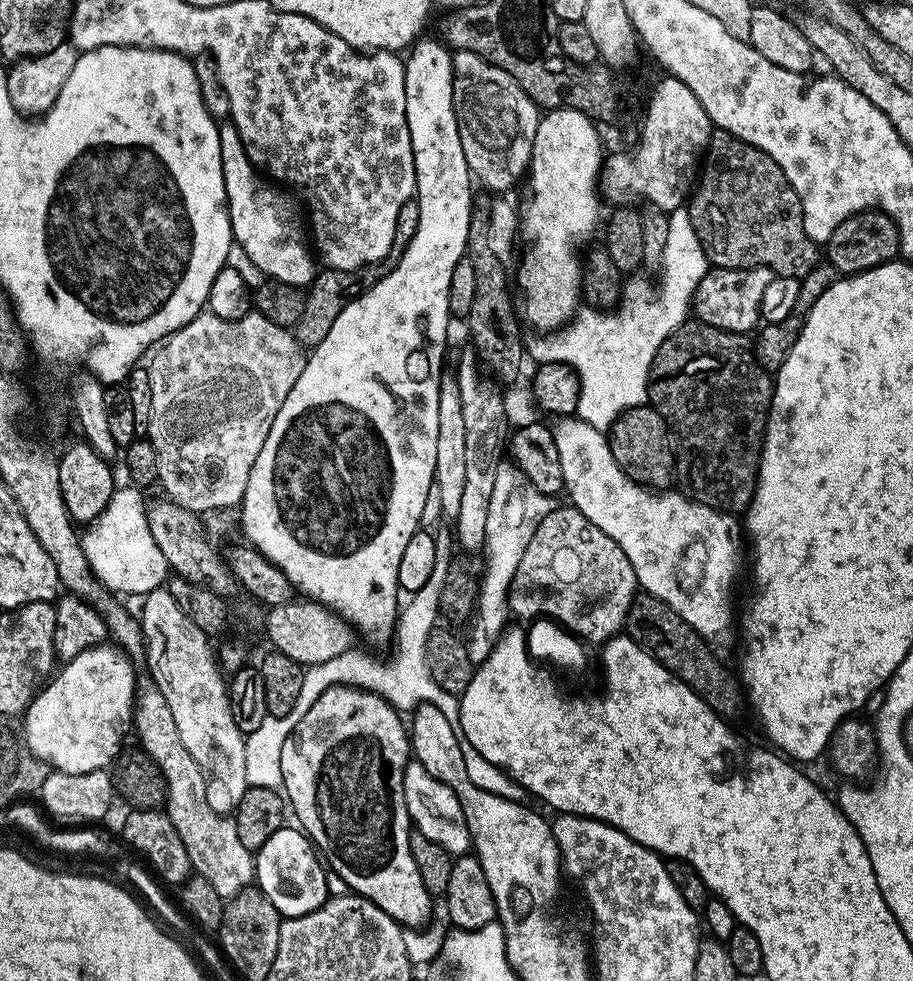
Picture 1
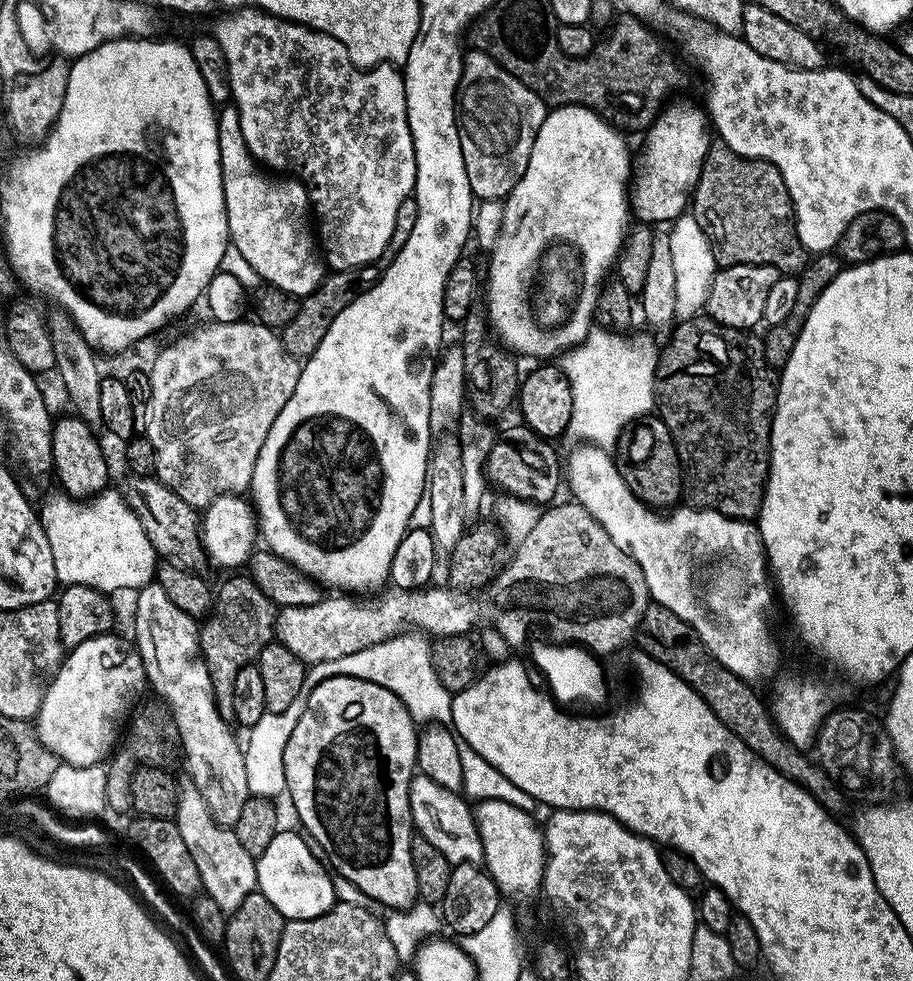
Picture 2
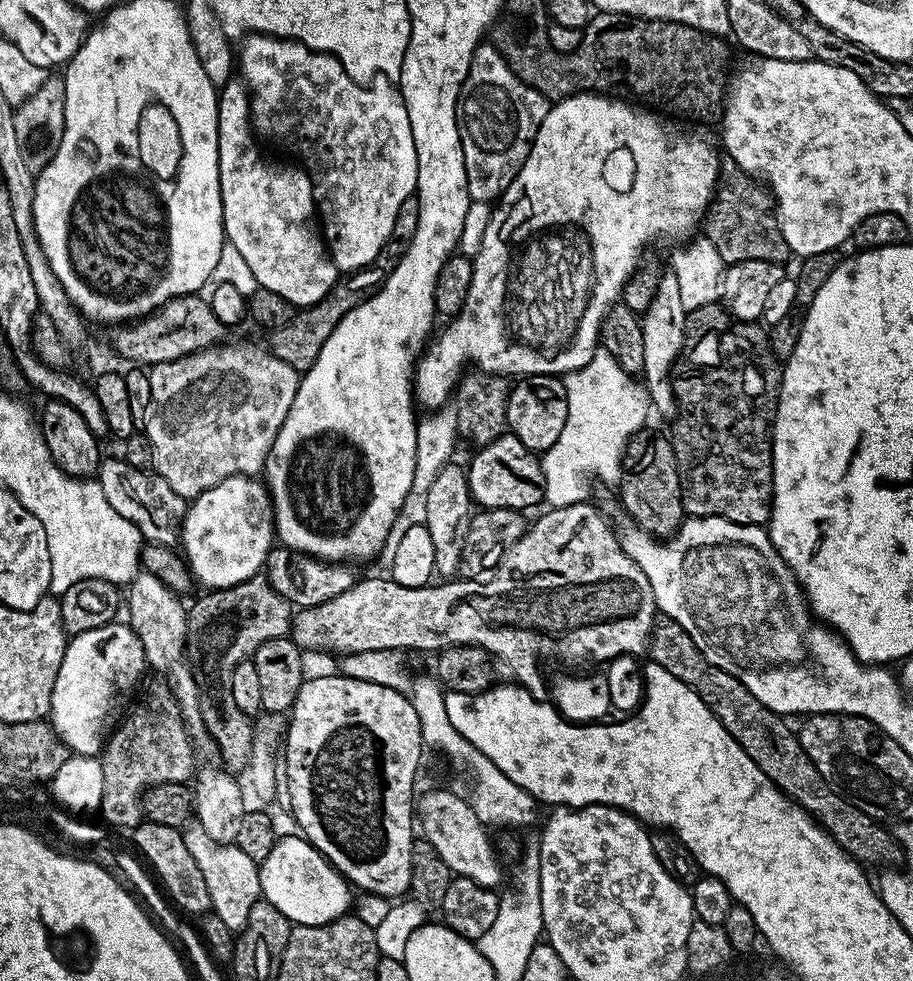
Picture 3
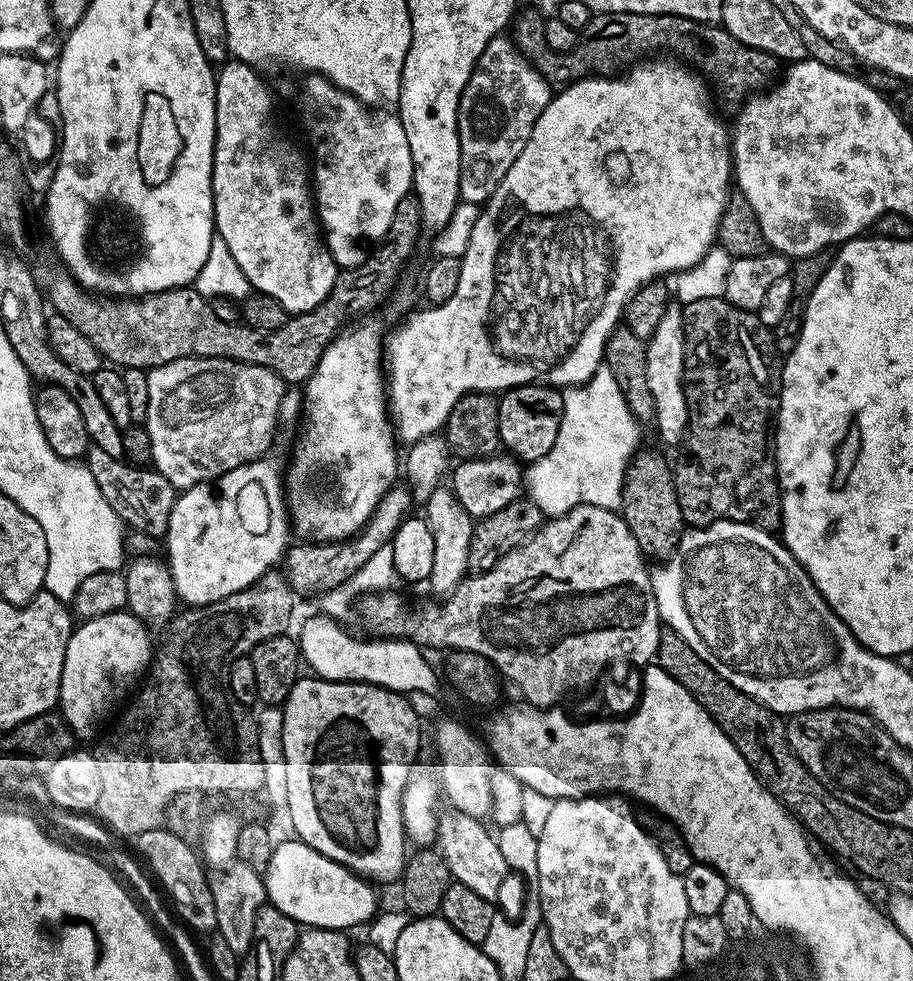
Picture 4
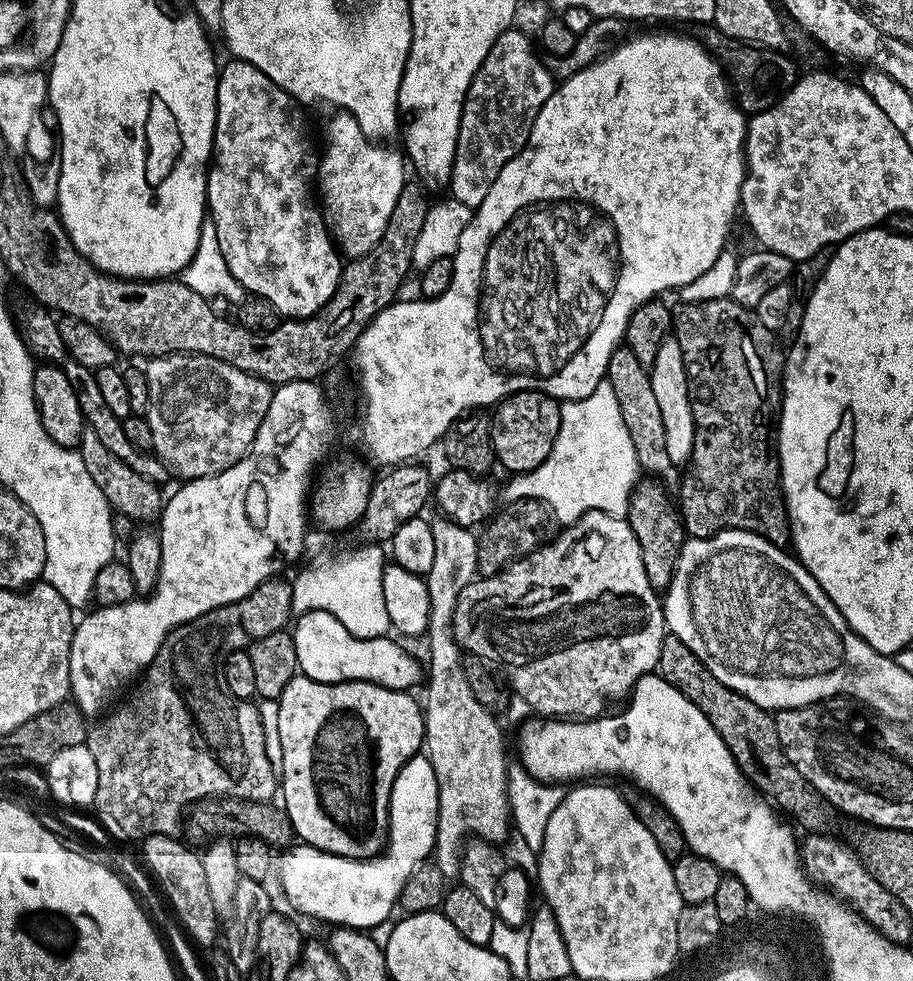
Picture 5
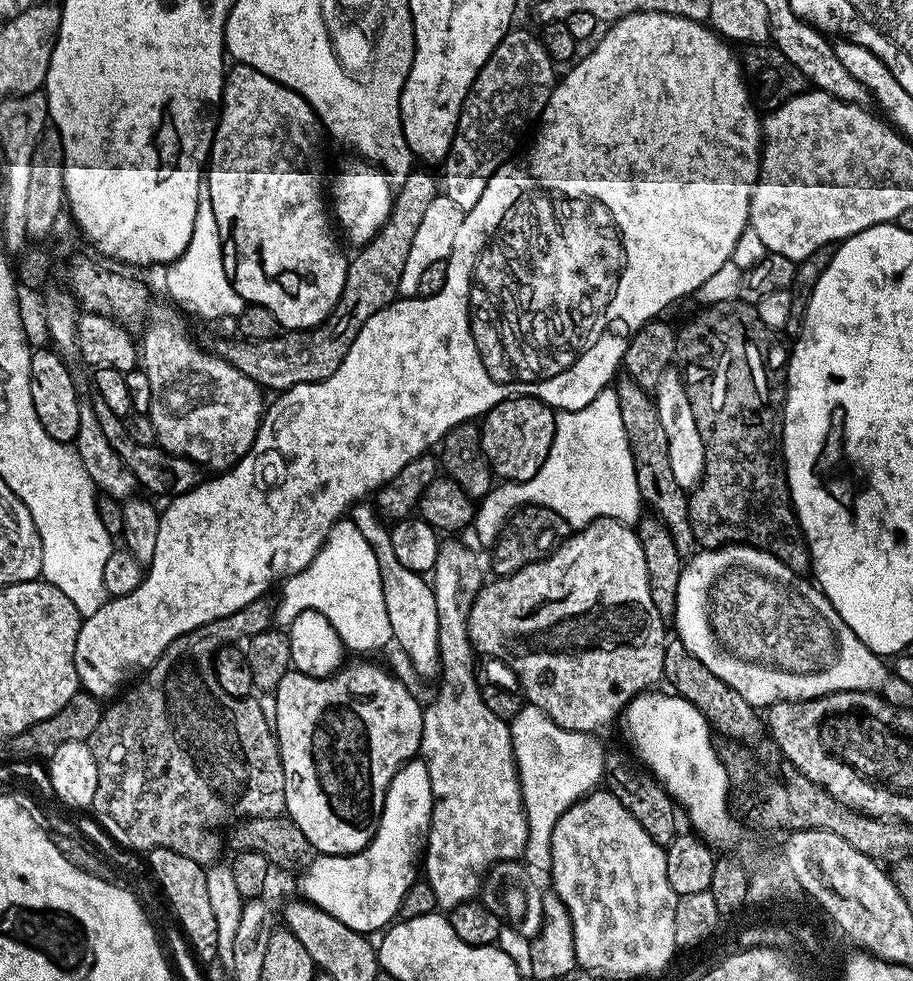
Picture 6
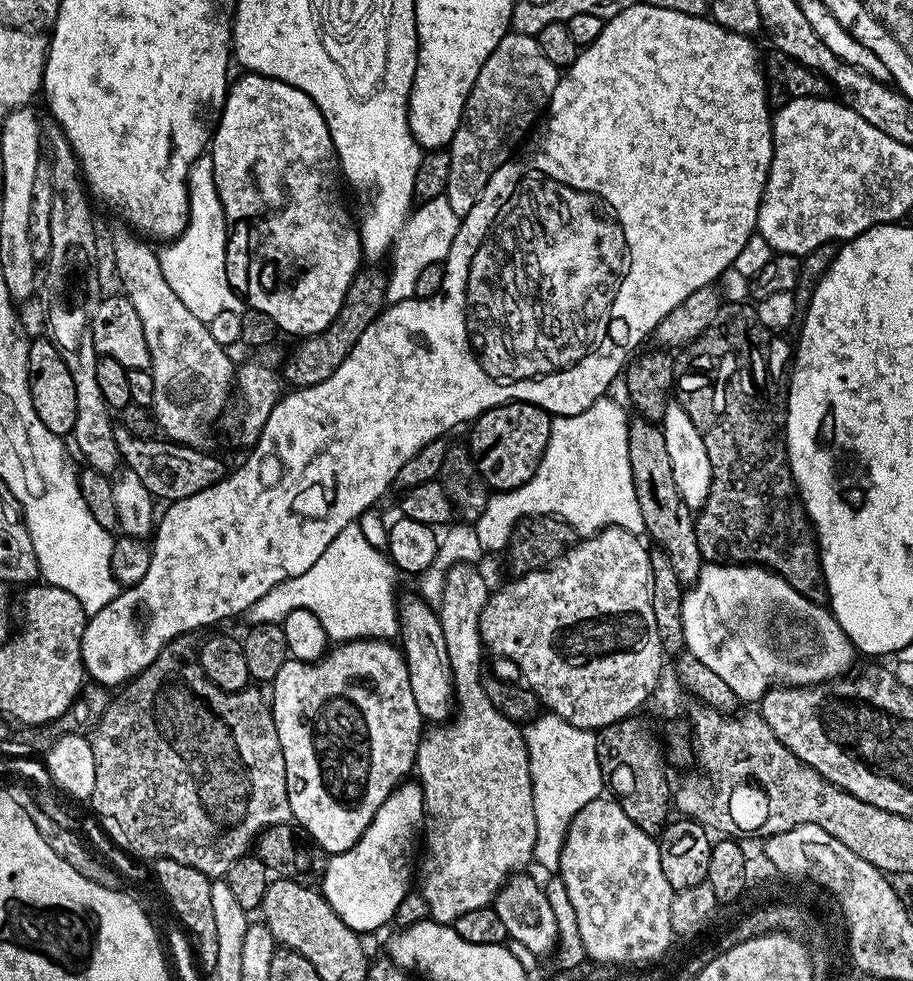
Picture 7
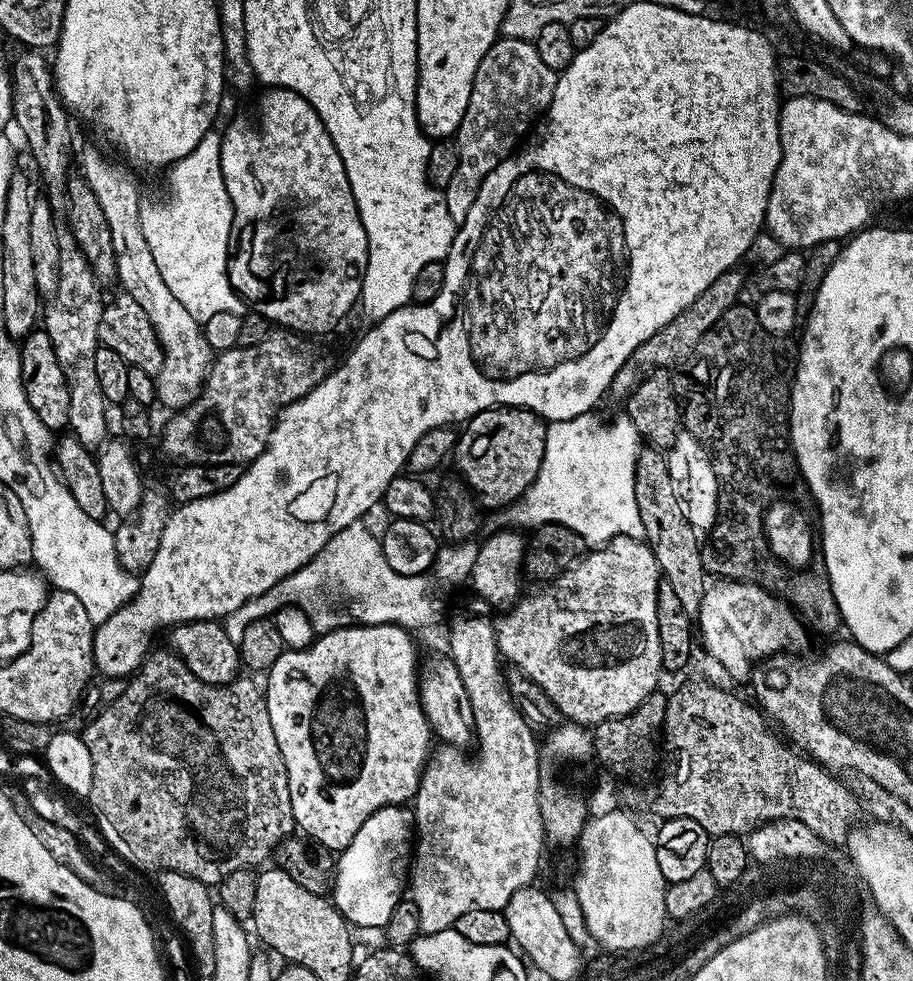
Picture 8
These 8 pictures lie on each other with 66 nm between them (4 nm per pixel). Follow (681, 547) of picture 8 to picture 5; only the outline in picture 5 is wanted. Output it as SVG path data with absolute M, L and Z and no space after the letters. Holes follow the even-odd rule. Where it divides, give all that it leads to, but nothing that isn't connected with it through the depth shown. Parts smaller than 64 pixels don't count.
M621 346L610 356L606 383L614 389L618 410L622 410L622 422L626 422L636 461L640 463L640 472L659 480L665 486L672 486L678 480L678 465L670 462L670 454L666 451L666 429L648 373L646 365L634 358L634 350Z

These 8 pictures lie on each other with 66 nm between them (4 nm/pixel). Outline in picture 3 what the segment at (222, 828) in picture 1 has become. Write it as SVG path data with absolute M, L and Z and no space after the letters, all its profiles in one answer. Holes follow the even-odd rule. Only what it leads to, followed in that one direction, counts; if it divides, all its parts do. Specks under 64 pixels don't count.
M192 822L183 829L184 841L190 849L194 862L198 862L198 870L202 870L202 878L210 889L211 911L222 922L226 922L233 934L239 934L246 926L246 918L250 916L250 906L261 899L260 870L257 861L250 859L235 843L219 844L203 830L197 822Z

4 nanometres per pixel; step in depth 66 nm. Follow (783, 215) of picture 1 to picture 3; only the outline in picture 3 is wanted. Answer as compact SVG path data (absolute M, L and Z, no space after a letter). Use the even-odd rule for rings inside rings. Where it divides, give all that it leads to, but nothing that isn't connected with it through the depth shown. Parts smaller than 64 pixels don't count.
M723 157L717 189L702 221L703 235L713 243L726 266L744 261L787 263L792 255L781 236L773 208L771 193L755 177L742 171L733 159Z

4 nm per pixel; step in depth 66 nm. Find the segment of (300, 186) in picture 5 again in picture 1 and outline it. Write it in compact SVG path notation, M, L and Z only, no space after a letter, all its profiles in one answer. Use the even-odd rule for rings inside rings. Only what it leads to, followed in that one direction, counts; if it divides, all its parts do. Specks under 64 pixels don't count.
M231 122L221 123L219 129L222 178L226 186L233 241L239 248L246 250L250 262L254 262L254 266L258 266L258 270L269 281L307 289L316 277L318 264L306 239L305 229L304 232L300 229L302 208L297 197L291 191L277 186L271 179L265 178L252 165L242 146L238 130Z

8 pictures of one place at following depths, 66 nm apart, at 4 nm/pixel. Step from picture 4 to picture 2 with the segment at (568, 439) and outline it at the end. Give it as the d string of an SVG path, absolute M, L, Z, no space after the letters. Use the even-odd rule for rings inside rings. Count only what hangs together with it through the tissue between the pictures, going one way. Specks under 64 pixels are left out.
M599 326L593 327L588 337L575 348L569 348L559 357L558 367L566 374L572 387L574 410L570 425L570 436L576 442L595 444L598 448L612 450L624 429L653 411L656 403L656 362L657 353L652 353L652 348L642 341L636 340L633 344L626 341L615 332Z

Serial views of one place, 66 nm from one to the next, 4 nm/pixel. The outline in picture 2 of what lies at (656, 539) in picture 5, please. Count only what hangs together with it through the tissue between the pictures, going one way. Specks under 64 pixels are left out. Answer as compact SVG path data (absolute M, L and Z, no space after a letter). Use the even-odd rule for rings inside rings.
M647 416L624 429L614 449L616 469L626 486L648 507L665 509L675 505L683 493L683 472L677 458L673 438L664 420L658 416Z

